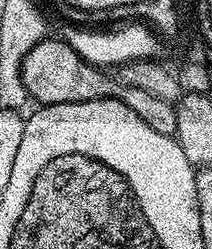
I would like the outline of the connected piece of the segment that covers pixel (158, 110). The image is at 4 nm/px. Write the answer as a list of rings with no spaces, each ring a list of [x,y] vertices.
[[[46,37],[39,41],[22,61],[20,77],[26,87],[28,98],[33,101],[38,99],[36,101],[38,104],[118,99],[120,103],[127,105],[127,109],[135,109],[135,113],[139,113],[139,117],[143,117],[143,121],[147,121],[147,125],[151,125],[155,133],[176,136],[177,108],[170,100],[155,97],[155,93],[149,93],[147,89],[139,89],[135,85],[123,85],[108,70],[84,60],[61,37],[56,37],[56,39]]]

